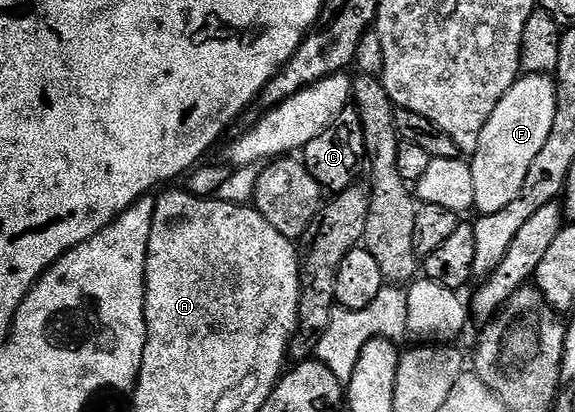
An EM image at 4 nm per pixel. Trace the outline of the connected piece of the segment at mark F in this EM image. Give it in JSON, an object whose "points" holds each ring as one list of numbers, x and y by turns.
{"points":[[523,75,510,87,508,94,500,98,500,106,492,110,492,118,488,118,480,134,480,146,476,146,469,161,472,187,476,193,474,208,481,215,504,210,504,206,508,206,508,202,520,194,532,161,536,154,540,154,540,150,544,150,548,134,552,134,557,105,558,89,550,76]]}

